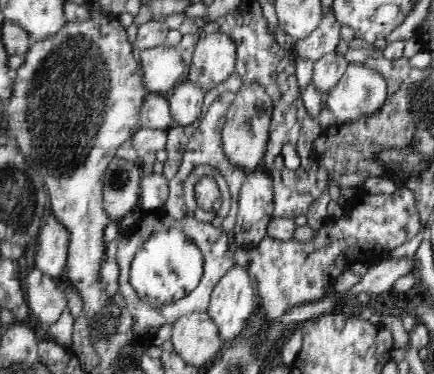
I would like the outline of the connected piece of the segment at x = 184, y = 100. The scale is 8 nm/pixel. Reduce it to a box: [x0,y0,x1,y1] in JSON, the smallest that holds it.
[166,80,204,126]

